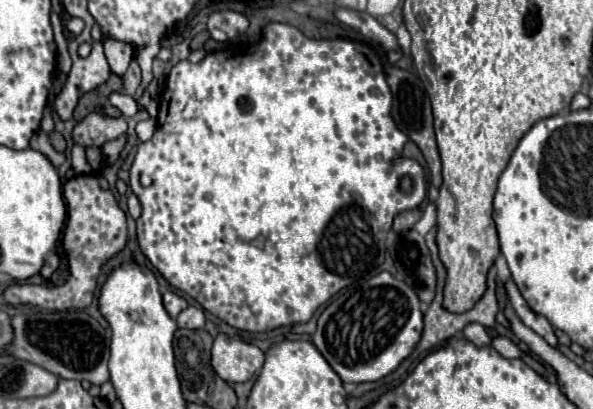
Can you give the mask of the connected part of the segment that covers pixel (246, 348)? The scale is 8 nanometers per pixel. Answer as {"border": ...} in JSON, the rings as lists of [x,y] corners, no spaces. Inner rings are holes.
{"border":[[[224,333],[214,339],[212,367],[224,381],[244,383],[262,369],[262,363],[264,353],[256,345]]]}

